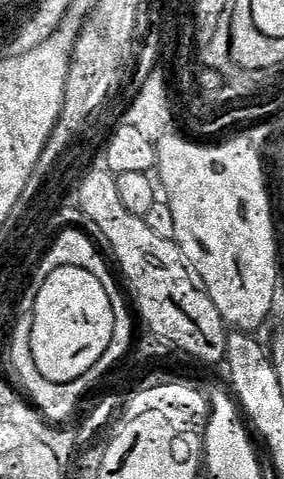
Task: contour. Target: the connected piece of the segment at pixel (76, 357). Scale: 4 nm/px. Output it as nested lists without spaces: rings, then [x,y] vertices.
[[[60,267],[52,271],[48,279],[44,279],[36,295],[36,307],[32,319],[32,355],[44,379],[61,385],[80,379],[80,375],[88,372],[98,362],[100,355],[108,351],[113,330],[112,303],[108,303],[108,294],[104,292],[104,287],[100,287],[100,279],[96,279],[96,275],[80,267]]]

